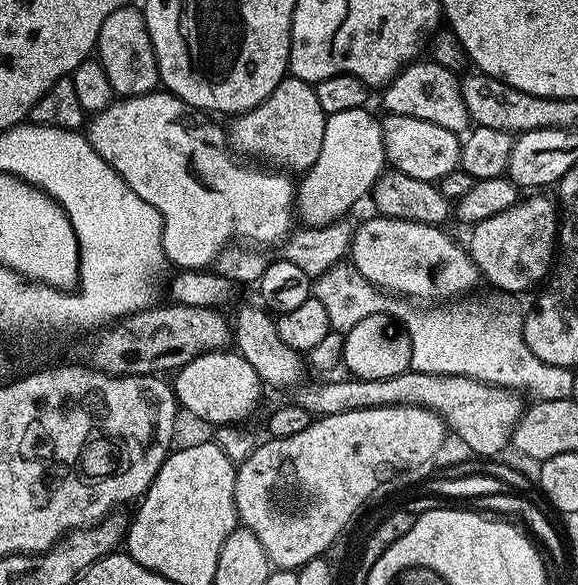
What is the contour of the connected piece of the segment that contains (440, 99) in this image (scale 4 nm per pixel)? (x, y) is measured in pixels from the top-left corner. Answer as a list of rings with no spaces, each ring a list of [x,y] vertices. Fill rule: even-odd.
[[[431,60],[420,61],[409,62],[387,86],[383,87],[385,111],[388,114],[430,120],[430,124],[438,124],[450,132],[463,135],[469,129],[470,119],[466,112],[466,104],[462,100],[460,78],[442,64]]]

